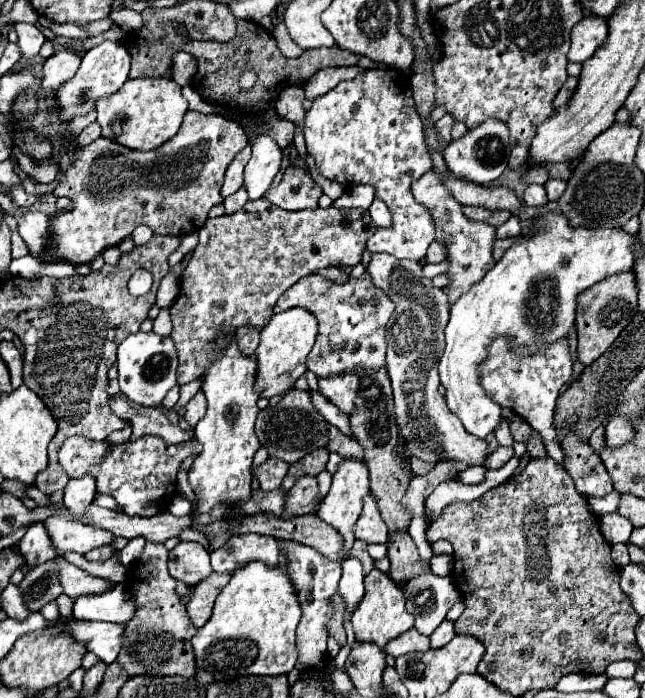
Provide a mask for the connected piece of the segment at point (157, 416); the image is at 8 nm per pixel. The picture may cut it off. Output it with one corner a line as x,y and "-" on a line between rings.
113,365
109,369
109,407
113,409
113,413
121,419
127,419
133,425
133,435
131,439
139,439
145,435
157,435
161,439
165,439
165,443
183,443
189,437
193,437
193,429
191,431
183,431
179,425
171,425
167,415
161,413
155,407
139,407
137,403
131,403
131,399
127,399
117,383
117,367

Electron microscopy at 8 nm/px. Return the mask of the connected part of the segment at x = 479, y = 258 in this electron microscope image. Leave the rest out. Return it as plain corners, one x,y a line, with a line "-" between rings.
433,169
415,181
411,191
413,191
413,197
431,211
435,227
437,227
435,239
447,243
447,249
449,249
447,259
451,261
447,277
451,279
451,283
449,283
449,287
445,287
445,293
449,295
449,303
455,303
463,293
467,293
471,289
473,283
481,281
485,277
485,273
495,265
495,259
493,259
495,227
491,227
487,223
479,223
479,221
469,221
463,215
463,207
459,203
455,203
455,199
451,199
451,191
447,191
447,187
443,187
443,181
439,179
439,175

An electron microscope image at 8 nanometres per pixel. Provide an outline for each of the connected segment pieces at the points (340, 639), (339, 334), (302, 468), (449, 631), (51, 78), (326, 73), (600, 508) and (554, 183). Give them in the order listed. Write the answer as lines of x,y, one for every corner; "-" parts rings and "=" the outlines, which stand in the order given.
333,595
333,605
337,609
335,609
333,617
327,623
327,633
329,633
329,637
333,637
343,647
345,639
347,639
345,629
343,629
343,615
345,615
345,601
343,601
343,597
341,595
=
363,273
359,279
349,279
347,283
329,283
321,275
309,275
285,291
279,303
275,303
277,313
289,307
303,307
317,317
318,334
307,357
307,369
317,377
347,371
371,373
385,365
385,325
395,305
383,291
373,287
371,275
=
317,449
313,453
309,453
307,457
303,457
299,463
293,463
283,479
283,487
285,489
291,489
295,485
295,481
303,475
311,475
311,477
317,477
325,465
327,465
327,459
329,459
329,451
327,449
=
443,621
437,629
435,629
435,633
429,637
431,639
431,649
439,649
439,647
443,647
443,645
447,645
451,639
455,637
455,631
453,631
453,623
451,621
=
61,49
53,53
43,67
43,89
57,89
65,81
73,79
81,63
81,55
75,49
=
333,67
333,69
321,69
317,71
307,83
305,83
305,97
307,99
317,99
325,93
329,93
333,87
337,87
345,79
353,79
363,68
353,67
=
613,491
613,493
609,493
605,497
599,497
599,499
591,497
591,499
587,499
587,503
591,505
591,511
601,517
601,515
613,513
617,509
617,505
619,505
619,493
=
549,179
549,181
545,183
549,201
557,201
557,199
563,195
565,187
567,187
567,181
565,181
565,179

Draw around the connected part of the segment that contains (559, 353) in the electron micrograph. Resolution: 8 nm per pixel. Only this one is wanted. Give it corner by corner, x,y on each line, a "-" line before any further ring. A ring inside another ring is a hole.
495,339
489,345
489,357
481,365
481,385
483,389
503,407
515,411
519,417
523,417
541,437
547,449
547,455
563,467
563,449
557,443
557,431
553,425
553,413
555,413
555,401
559,397
561,387
571,377
571,355
567,339
561,339
547,347
545,351
537,351
531,357
515,355
509,347
507,339

